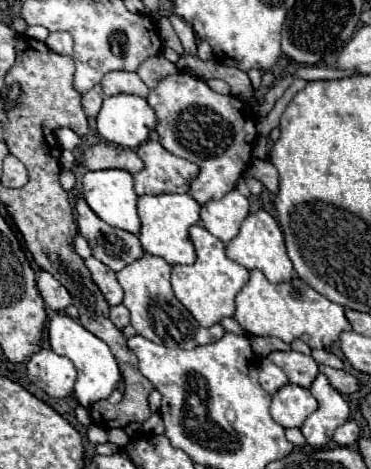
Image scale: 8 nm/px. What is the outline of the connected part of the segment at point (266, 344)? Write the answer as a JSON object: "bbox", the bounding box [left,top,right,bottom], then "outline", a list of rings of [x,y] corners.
{"bbox":[252,336,290,358],"outline":[[[254,336],[252,338],[252,348],[258,356],[266,358],[270,352],[276,352],[276,350],[290,350],[290,344],[278,340],[278,338],[258,338]]]}

